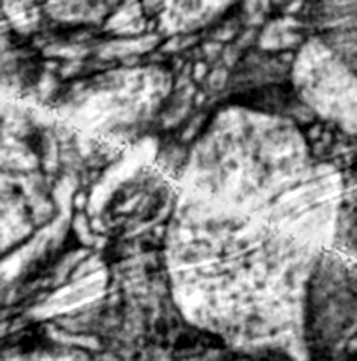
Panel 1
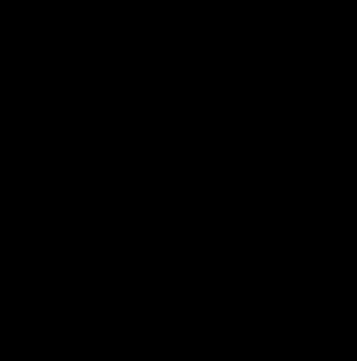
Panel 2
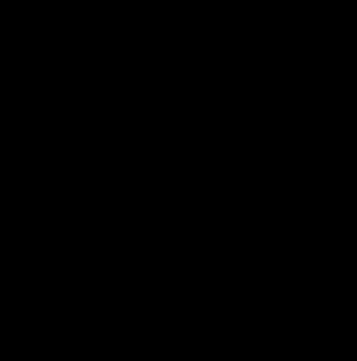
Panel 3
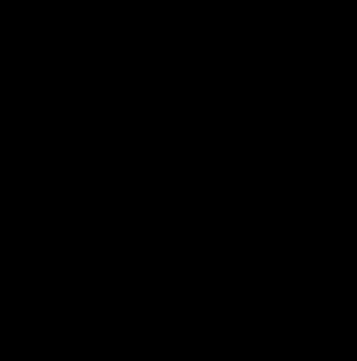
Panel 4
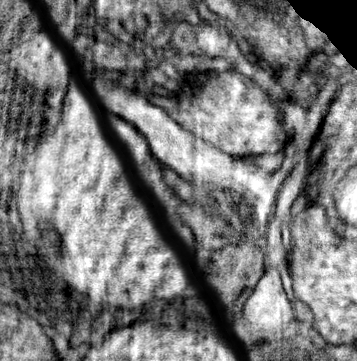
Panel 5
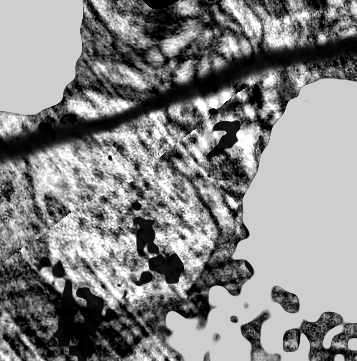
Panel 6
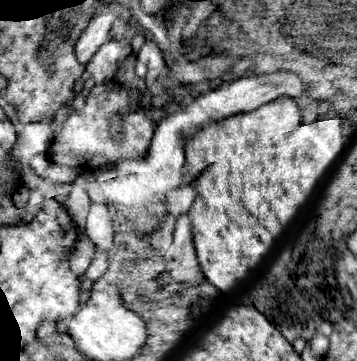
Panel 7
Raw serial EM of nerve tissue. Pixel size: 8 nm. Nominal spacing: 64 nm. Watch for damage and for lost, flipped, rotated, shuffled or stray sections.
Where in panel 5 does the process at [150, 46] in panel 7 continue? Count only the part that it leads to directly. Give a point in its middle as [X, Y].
[163, 75]

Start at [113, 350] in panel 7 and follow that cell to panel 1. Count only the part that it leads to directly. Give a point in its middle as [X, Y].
[78, 301]

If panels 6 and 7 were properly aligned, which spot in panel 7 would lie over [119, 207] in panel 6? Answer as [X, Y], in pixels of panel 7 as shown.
[262, 215]

